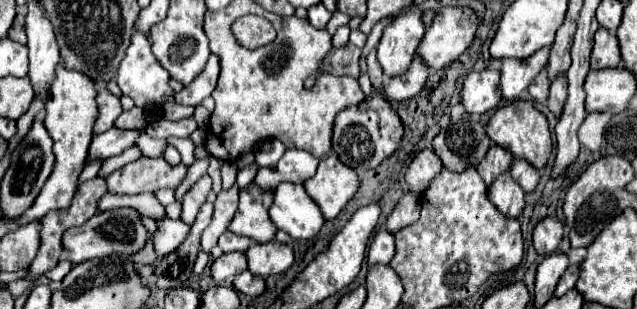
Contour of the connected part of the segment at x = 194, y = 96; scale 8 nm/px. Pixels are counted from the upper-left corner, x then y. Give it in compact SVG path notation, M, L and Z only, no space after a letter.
M210 55L204 73L200 73L200 77L196 77L196 81L192 81L192 85L188 85L180 93L176 93L174 101L178 105L192 105L192 107L202 103L216 89L218 77L220 77L220 61L216 55Z

